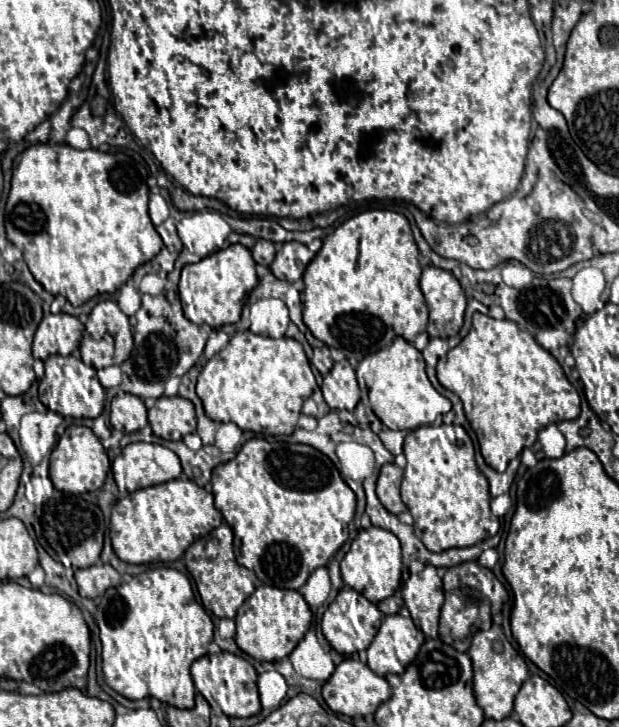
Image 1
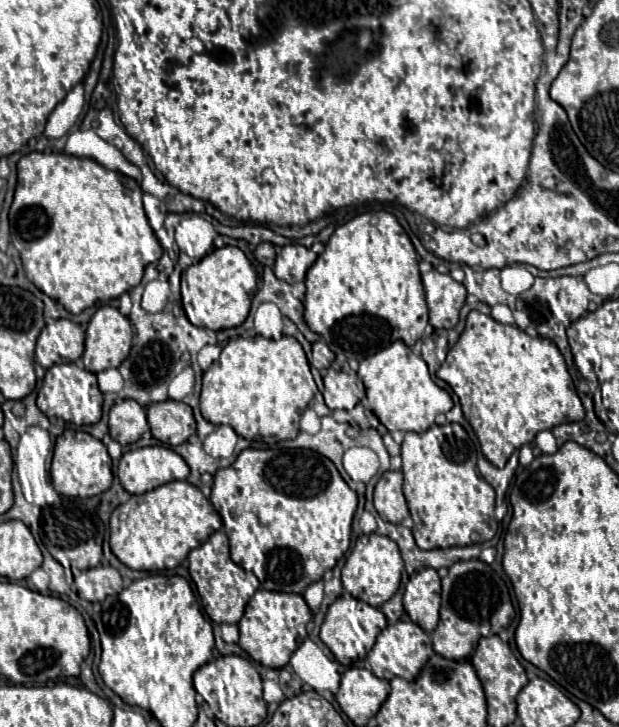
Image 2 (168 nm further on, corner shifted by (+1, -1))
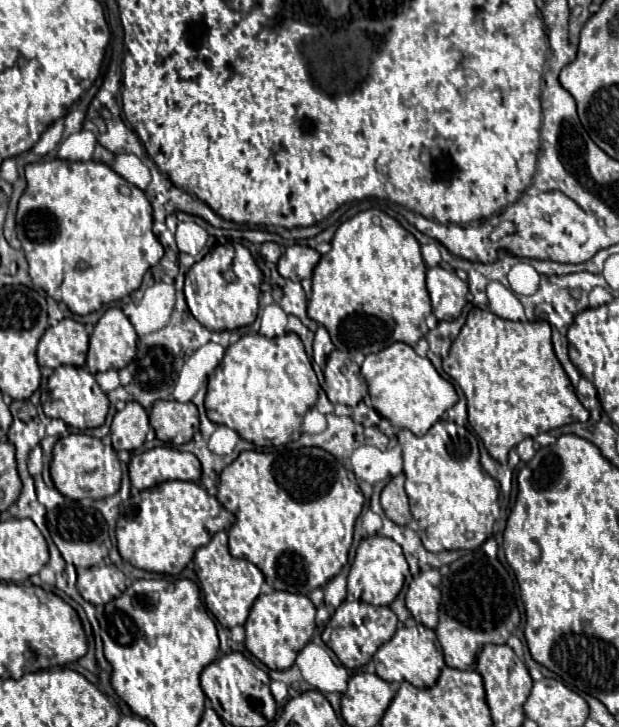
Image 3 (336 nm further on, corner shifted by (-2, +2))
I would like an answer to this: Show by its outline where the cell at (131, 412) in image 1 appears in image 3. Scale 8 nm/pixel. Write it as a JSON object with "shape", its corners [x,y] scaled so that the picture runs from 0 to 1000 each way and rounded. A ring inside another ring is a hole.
{"shape":[[[205,553],[199,564],[183,572],[179,602],[186,619],[221,619],[231,613],[241,594],[241,575],[225,553]]]}

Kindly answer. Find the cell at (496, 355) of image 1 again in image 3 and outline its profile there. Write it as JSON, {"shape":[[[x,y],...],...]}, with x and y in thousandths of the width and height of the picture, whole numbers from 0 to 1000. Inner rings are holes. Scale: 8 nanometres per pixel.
{"shape":[[[764,424],[742,462],[732,468],[725,490],[716,495],[716,509],[751,539],[758,583],[780,605],[787,622],[809,638],[819,638],[822,619],[832,616],[842,605],[864,602],[874,594],[906,589],[919,580],[952,578],[952,567],[935,553],[919,517],[897,490],[890,473],[890,448],[884,443],[826,443],[800,435],[790,426]]]}

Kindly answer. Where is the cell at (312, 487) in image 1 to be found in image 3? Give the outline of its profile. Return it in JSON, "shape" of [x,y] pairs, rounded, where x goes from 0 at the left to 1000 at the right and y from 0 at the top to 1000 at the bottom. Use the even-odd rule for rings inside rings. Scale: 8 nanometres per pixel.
{"shape":[[[480,616],[480,619],[467,619],[467,622],[412,622],[412,619],[389,622],[383,627],[383,633],[373,635],[357,649],[351,688],[363,702],[370,702],[380,710],[380,721],[367,732],[373,762],[380,768],[393,768],[393,770],[402,770],[405,776],[412,776],[425,787],[431,803],[441,812],[460,812],[460,814],[477,814],[477,817],[499,817],[502,812],[522,806],[528,798],[535,798],[541,790],[548,790],[548,784],[561,776],[561,762],[564,762],[567,743],[570,743],[570,724],[574,724],[574,715],[586,699],[586,680],[583,680],[577,663],[570,663],[564,657],[564,649],[554,644],[554,638],[522,616]]]}

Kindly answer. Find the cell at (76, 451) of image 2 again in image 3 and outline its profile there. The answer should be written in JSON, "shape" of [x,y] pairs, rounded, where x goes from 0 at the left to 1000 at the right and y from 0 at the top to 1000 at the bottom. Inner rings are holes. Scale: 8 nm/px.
{"shape":[[[111,597],[92,605],[86,616],[86,635],[82,635],[82,657],[89,671],[118,688],[131,685],[173,685],[186,680],[195,669],[195,638],[189,622],[179,613],[170,613],[160,602],[141,597]]]}

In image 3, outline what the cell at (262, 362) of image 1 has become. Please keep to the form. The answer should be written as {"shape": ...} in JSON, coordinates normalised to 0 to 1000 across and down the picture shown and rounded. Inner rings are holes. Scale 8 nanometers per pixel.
{"shape":[[[480,459],[428,465],[389,462],[363,481],[360,495],[338,517],[331,564],[341,580],[376,589],[414,615],[452,615],[483,605],[486,578],[509,558],[515,525]]]}

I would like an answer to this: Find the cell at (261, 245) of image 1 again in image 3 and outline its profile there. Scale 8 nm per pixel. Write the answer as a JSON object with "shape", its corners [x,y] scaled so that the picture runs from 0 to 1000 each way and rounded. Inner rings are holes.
{"shape":[[[428,333],[422,338],[422,349],[428,358],[435,358],[438,363],[447,363],[447,358],[454,355],[454,341],[444,333]]]}

